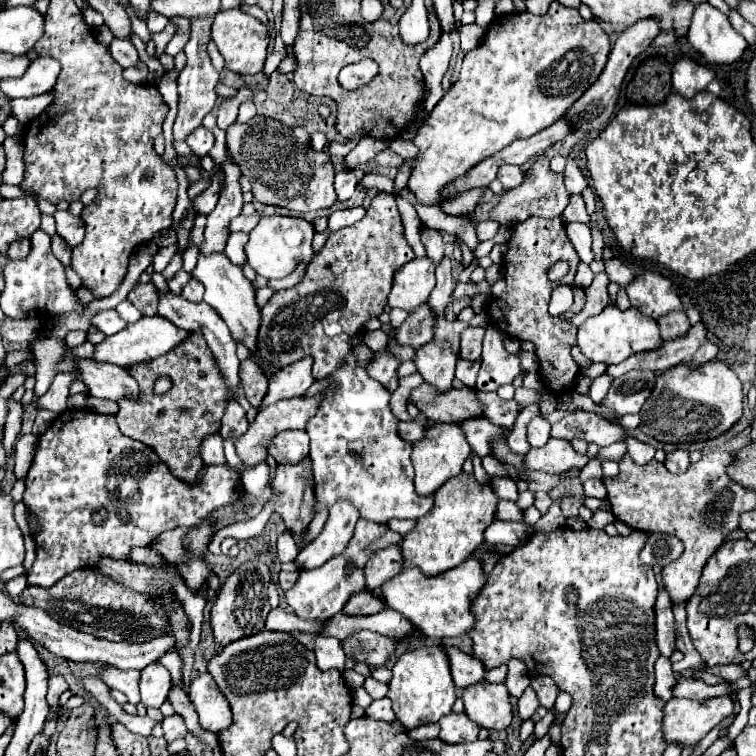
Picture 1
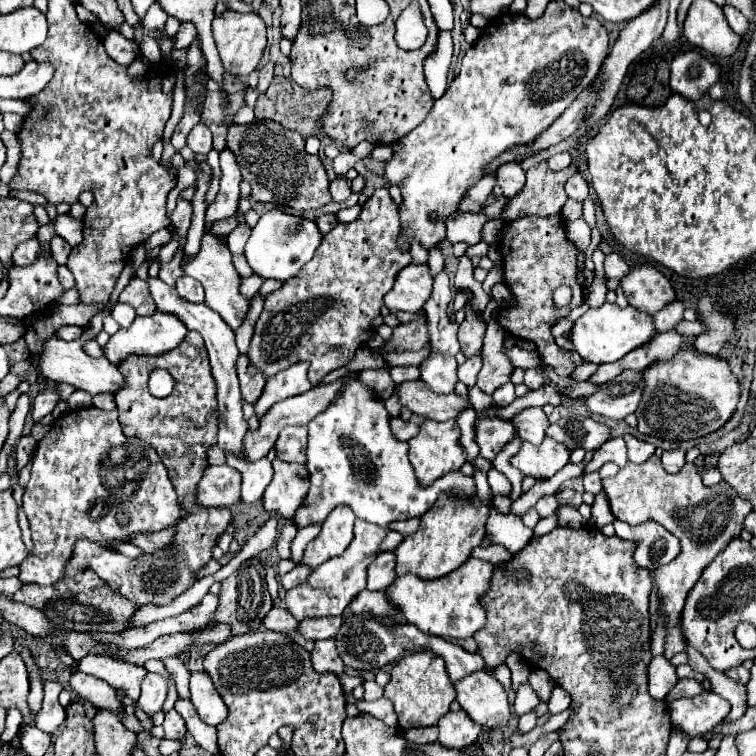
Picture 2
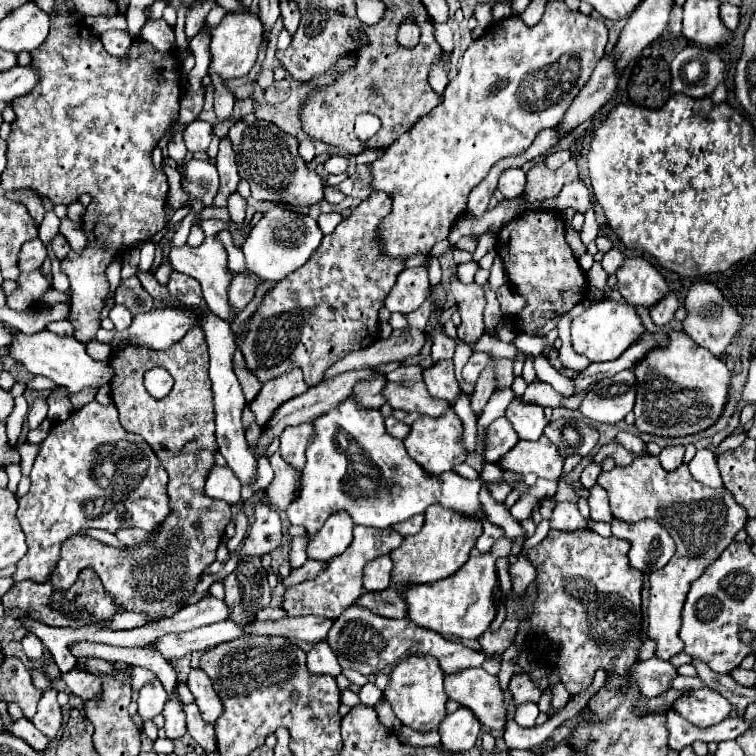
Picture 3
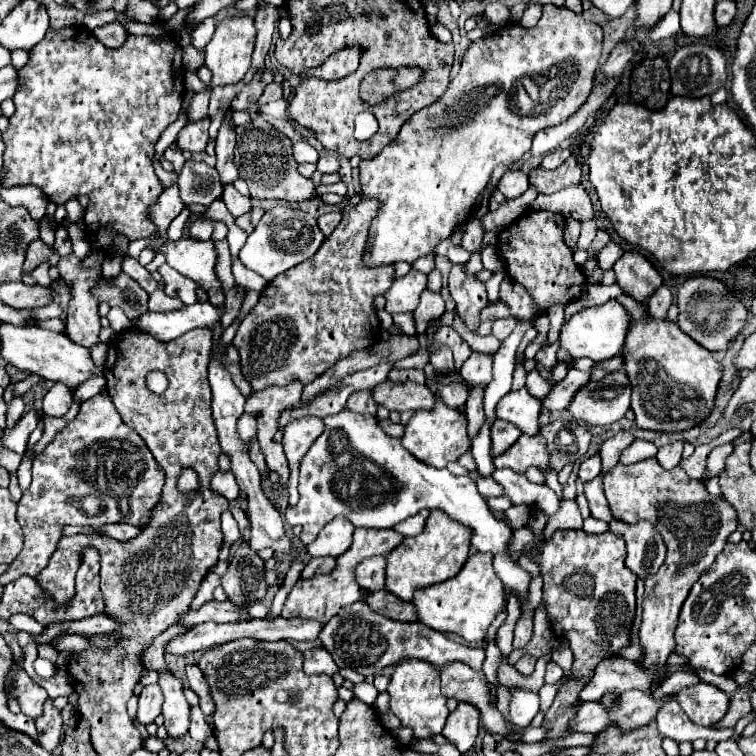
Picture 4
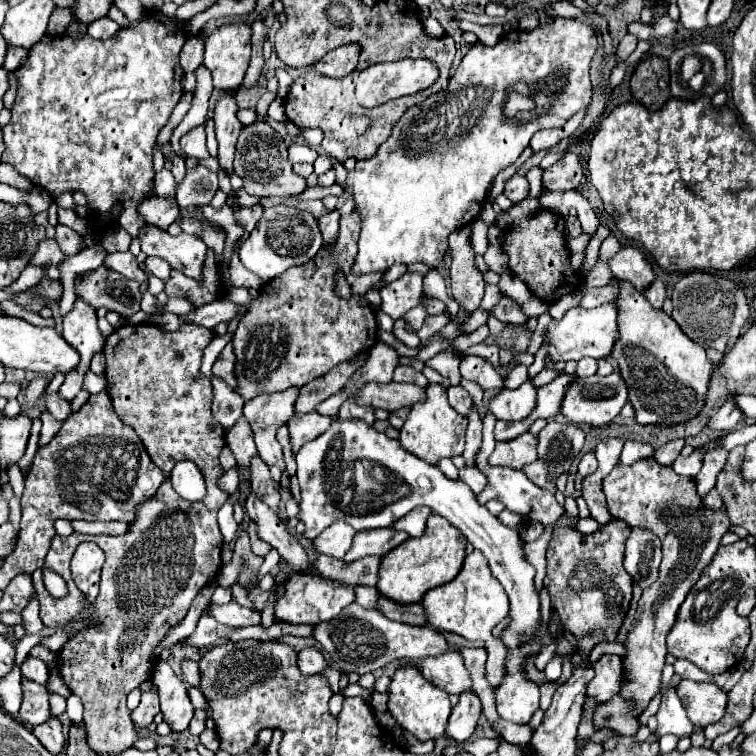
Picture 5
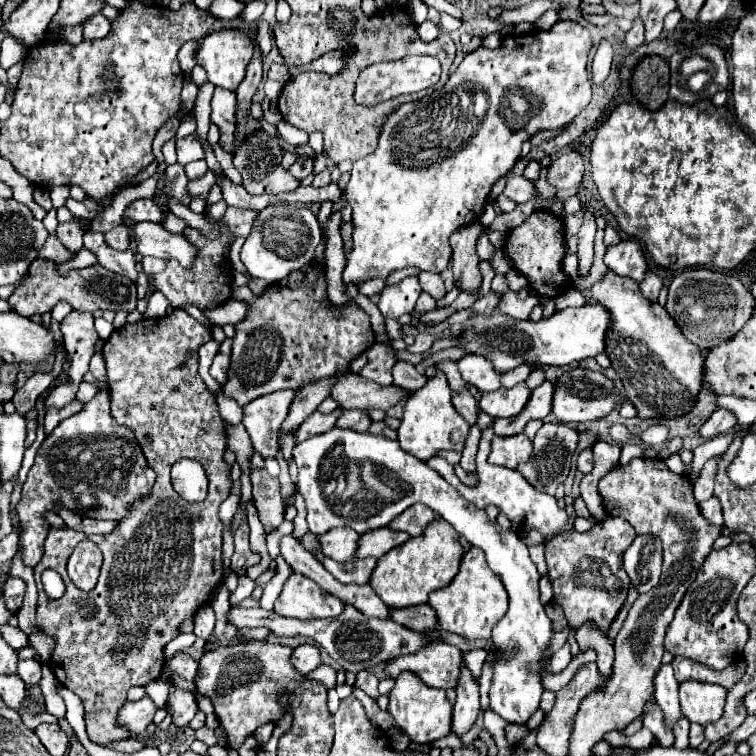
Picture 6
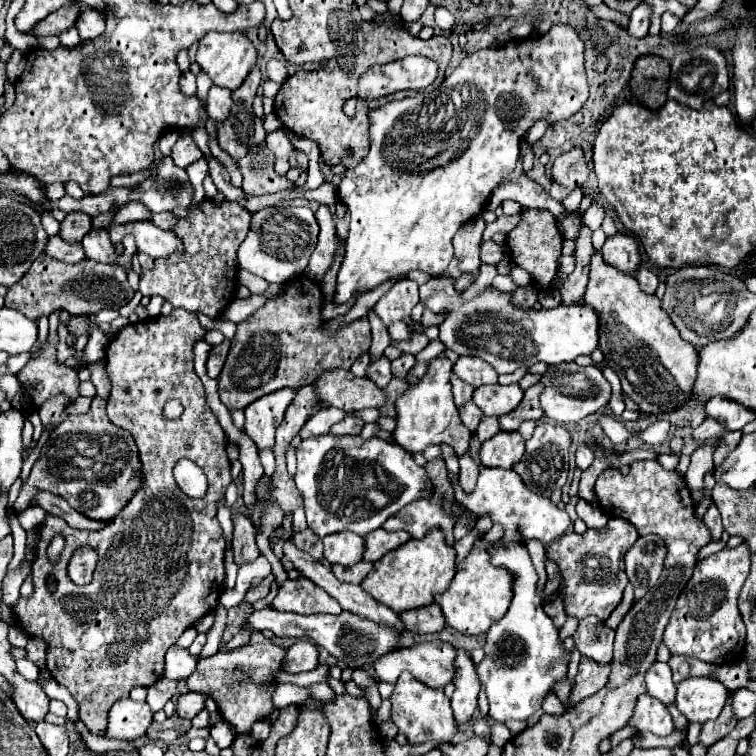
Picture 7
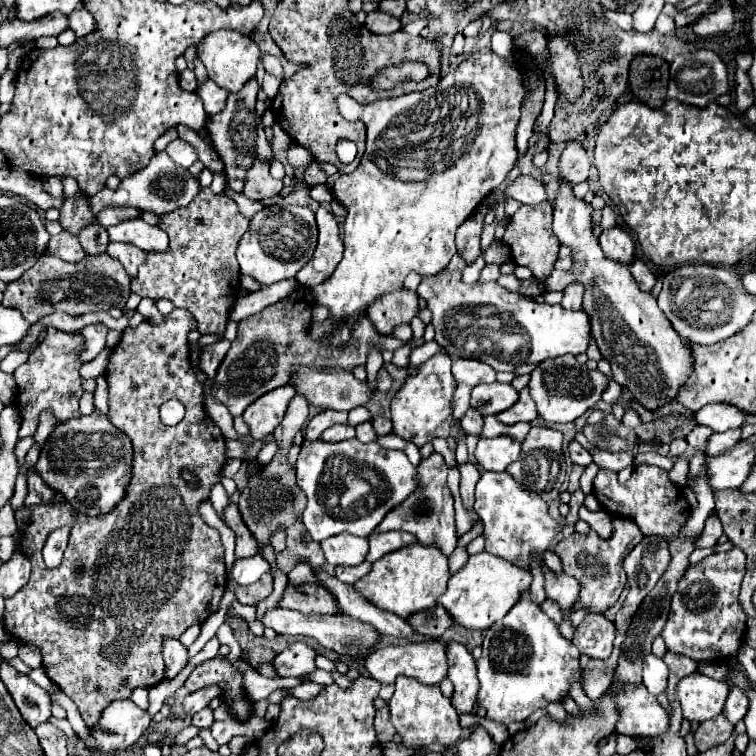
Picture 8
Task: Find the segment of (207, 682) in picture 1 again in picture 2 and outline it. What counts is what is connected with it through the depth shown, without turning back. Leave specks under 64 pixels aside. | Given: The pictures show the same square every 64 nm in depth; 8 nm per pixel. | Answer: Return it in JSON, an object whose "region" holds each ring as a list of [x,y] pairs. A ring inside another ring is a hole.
{"region":[[[192,672],[190,674],[190,692],[192,692],[192,704],[196,706],[202,722],[210,726],[218,726],[224,722],[228,708],[224,706],[224,700],[212,686],[212,680],[206,672]]]}

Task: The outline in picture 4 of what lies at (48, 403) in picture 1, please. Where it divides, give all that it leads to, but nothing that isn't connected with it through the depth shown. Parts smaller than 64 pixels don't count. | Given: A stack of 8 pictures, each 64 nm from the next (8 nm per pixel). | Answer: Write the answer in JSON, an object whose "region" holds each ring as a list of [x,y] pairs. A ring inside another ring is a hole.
{"region":[[[32,410],[28,414],[24,414],[12,428],[4,428],[2,430],[2,446],[16,452],[16,454],[24,454],[28,436],[36,428],[36,422],[38,422],[38,416]]]}

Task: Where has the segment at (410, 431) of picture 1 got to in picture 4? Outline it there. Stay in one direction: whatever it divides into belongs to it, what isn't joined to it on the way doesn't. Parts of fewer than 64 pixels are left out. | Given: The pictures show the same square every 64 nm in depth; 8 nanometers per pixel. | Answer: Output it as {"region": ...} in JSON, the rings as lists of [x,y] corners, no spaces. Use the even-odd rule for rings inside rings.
{"region":[[[378,420],[378,424],[380,424],[380,428],[395,438],[402,438],[404,434],[404,425],[402,424],[392,424],[390,420]]]}

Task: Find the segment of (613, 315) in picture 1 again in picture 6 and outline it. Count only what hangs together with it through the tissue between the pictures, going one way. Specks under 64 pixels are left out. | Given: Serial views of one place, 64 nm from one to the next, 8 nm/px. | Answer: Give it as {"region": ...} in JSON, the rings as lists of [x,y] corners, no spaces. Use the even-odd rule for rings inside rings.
{"region":[[[584,304],[584,306],[580,306],[580,308],[564,308],[564,310],[558,310],[558,312],[554,312],[554,314],[548,316],[548,318],[542,316],[538,322],[534,322],[534,320],[530,320],[530,318],[528,318],[528,322],[518,322],[518,320],[508,318],[506,314],[502,314],[502,312],[500,312],[500,306],[496,306],[496,308],[492,310],[492,314],[482,314],[482,312],[472,310],[472,312],[470,312],[470,318],[468,318],[462,326],[464,326],[464,334],[460,334],[460,336],[456,338],[456,342],[458,342],[456,348],[464,350],[464,352],[472,352],[472,354],[480,354],[480,356],[488,358],[488,360],[492,362],[494,370],[500,372],[500,374],[504,374],[504,372],[510,372],[510,370],[518,368],[520,364],[536,364],[536,362],[542,362],[542,364],[552,364],[552,366],[568,366],[568,364],[572,364],[572,362],[576,362],[576,360],[594,358],[596,354],[604,352],[604,334],[606,334],[606,328],[610,326],[610,314],[608,314],[600,304]],[[480,332],[510,332],[510,340],[506,338],[506,344],[508,344],[506,352],[496,350],[490,342],[488,342],[488,344],[480,344],[480,342],[482,342],[480,336],[478,336]]]}

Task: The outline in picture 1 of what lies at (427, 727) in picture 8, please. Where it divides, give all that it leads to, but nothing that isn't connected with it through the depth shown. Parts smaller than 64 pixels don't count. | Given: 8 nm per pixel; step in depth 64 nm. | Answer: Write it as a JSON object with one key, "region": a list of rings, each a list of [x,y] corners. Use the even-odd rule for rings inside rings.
{"region":[[[436,644],[422,646],[416,650],[410,650],[398,658],[398,662],[392,668],[392,680],[388,684],[388,698],[392,700],[392,708],[396,718],[404,724],[404,728],[412,730],[422,724],[438,722],[444,714],[452,710],[452,704],[456,702],[456,686],[450,676],[450,664],[444,654],[444,650]]]}

